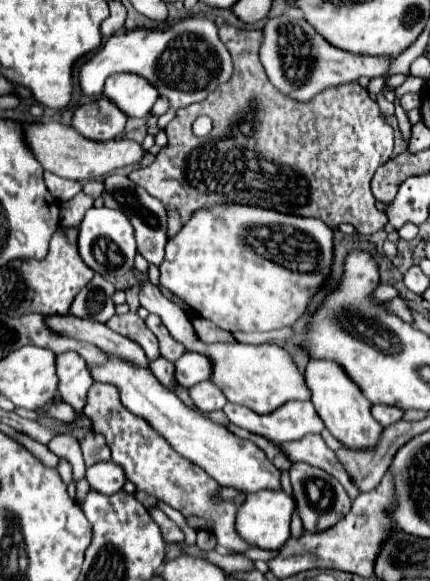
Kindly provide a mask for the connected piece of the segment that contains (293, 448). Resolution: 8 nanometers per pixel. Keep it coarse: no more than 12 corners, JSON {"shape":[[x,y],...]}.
{"shape":[[320,434],[280,444],[292,462],[308,462],[342,482],[350,500],[358,486]]}

